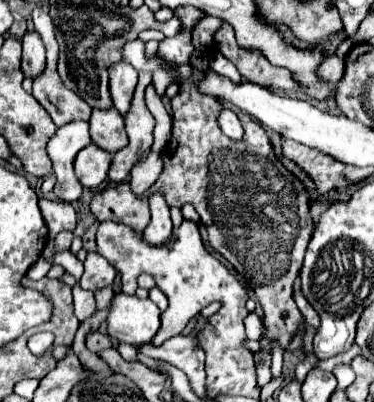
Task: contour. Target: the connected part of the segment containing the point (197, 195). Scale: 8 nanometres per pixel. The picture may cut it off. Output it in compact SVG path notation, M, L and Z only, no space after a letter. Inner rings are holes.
M195 79L185 81L181 93L171 99L173 137L161 151L163 171L155 185L163 191L169 207L181 207L183 201L189 201L197 209L209 231L211 247L219 251L255 291L263 307L261 321L265 325L265 337L259 341L261 351L253 353L257 365L263 355L273 353L273 341L285 351L297 329L305 323L291 293L313 233L309 199L301 181L275 157L261 123L255 123L243 111L243 119L239 121L243 123L245 137L239 143L227 139L217 125L217 115L223 109L221 101L199 93L197 85ZM301 225L307 225L307 235L303 235Z

